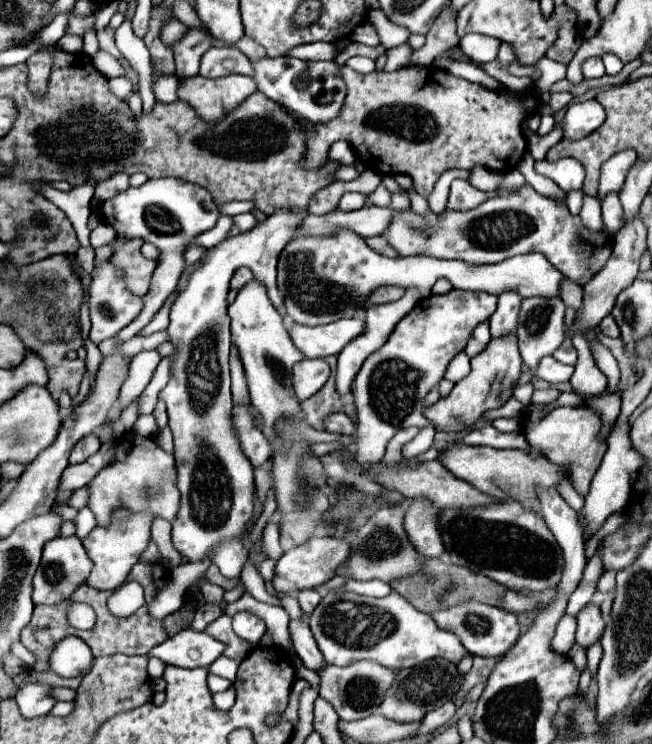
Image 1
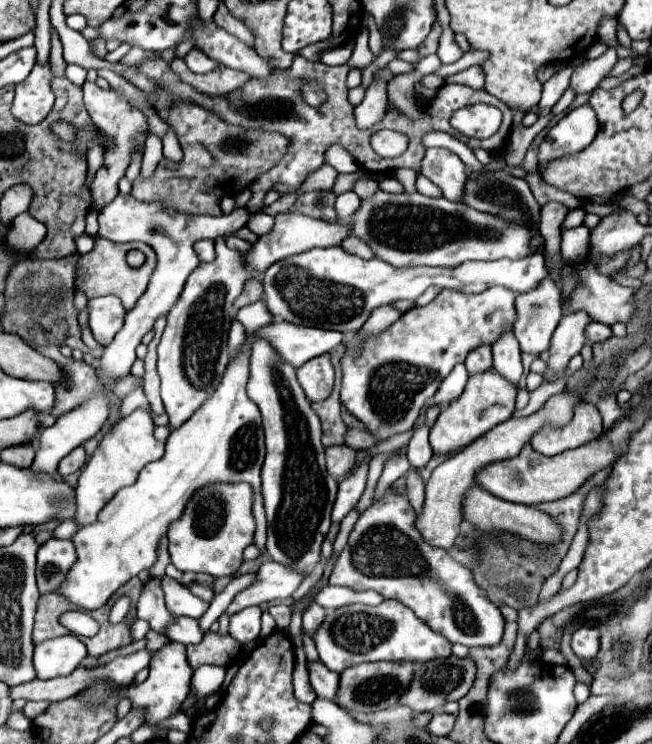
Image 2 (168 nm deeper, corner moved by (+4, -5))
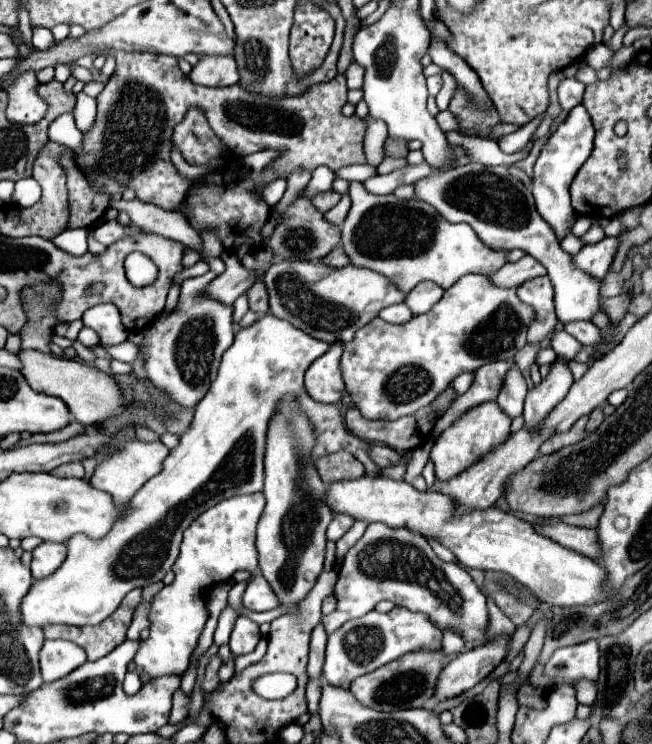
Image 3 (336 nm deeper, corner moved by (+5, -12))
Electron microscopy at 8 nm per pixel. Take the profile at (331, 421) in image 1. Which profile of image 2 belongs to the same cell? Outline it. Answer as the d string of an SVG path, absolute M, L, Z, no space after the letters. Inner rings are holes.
M349 429L347 435L345 435L345 443L351 447L351 449L373 449L377 445L377 439L365 431L365 429Z

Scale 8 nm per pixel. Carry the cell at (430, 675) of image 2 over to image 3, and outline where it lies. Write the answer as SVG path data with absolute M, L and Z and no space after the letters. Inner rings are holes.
M510 638L504 640L504 644L482 644L470 652L454 656L438 676L436 698L456 698L488 678L508 654L508 644Z

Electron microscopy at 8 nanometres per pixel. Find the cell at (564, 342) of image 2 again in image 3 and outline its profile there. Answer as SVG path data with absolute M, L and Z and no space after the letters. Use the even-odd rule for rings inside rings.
M556 358L556 362L550 368L550 374L538 386L534 386L526 396L524 420L530 430L536 428L560 400L564 400L572 382L574 380L568 368L568 360Z

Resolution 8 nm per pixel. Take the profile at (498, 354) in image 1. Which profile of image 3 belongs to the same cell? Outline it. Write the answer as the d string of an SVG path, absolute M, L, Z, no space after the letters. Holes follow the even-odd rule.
M496 400L484 402L480 406L474 406L470 410L466 410L464 414L460 414L460 418L456 418L442 434L440 438L434 442L432 452L430 452L430 460L436 466L436 478L438 480L448 480L456 474L460 474L464 468L468 468L470 464L474 464L480 456L484 456L492 446L504 442L510 436L510 416L498 406Z

